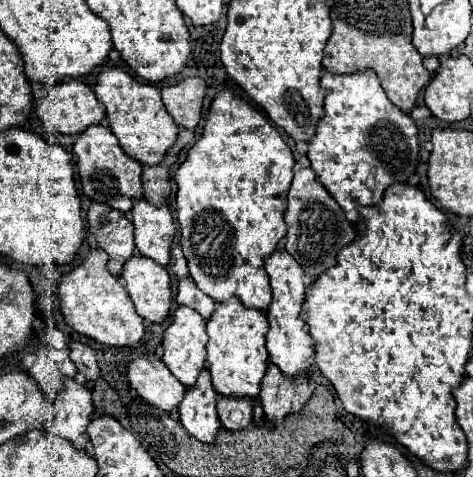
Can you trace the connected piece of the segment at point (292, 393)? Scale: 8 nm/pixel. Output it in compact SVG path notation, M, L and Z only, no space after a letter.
M269 364L267 374L263 378L259 402L265 410L265 418L269 422L281 422L289 414L299 414L301 408L311 398L313 390L307 378L299 378L299 382L291 382L289 378L283 378L275 366Z

